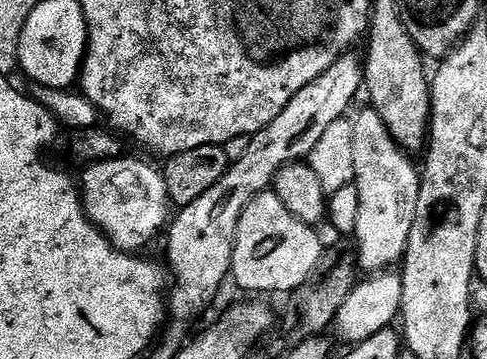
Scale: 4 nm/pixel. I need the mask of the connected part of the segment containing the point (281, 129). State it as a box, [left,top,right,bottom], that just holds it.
[165,54,362,320]

